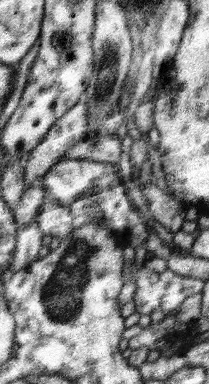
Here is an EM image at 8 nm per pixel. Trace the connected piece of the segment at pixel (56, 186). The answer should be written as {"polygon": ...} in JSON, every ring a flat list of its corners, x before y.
{"polygon":[[64,159,53,165,38,184,45,189,48,198,55,199,63,206,70,206,79,197,85,195,90,189,91,182,101,180,106,173,106,166,103,163,92,161,91,159]]}

